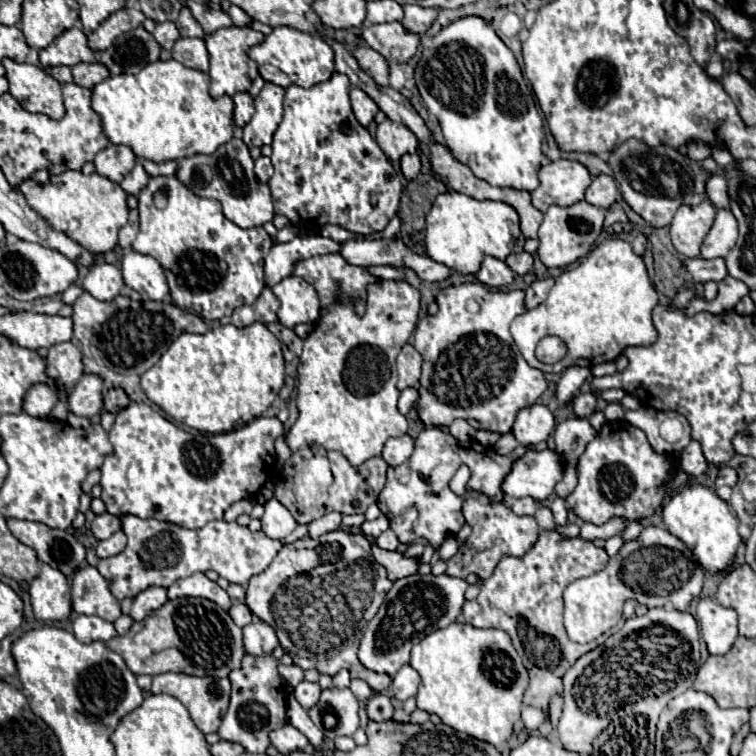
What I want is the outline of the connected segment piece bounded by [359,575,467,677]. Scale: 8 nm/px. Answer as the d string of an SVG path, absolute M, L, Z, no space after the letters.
M409 575L405 579L399 579L393 583L393 589L387 593L379 613L369 621L363 637L361 637L361 645L359 645L359 661L375 671L375 673L385 673L389 677L393 677L403 665L409 663L409 651L415 643L419 643L425 635L433 633L435 629L447 627L449 623L453 623L457 619L457 615L461 613L461 607L465 603L465 593L467 589L467 581L459 579L459 577L449 577L449 575Z

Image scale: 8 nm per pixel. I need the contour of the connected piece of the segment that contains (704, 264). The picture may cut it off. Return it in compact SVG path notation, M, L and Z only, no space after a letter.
M683 259L683 265L687 267L691 279L695 283L707 283L707 281L723 281L727 277L727 267L725 267L725 261L723 259Z

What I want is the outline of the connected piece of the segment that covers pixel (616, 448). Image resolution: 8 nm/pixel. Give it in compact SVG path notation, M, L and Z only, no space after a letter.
M607 421L579 459L579 483L565 499L565 507L583 521L603 525L613 517L641 521L651 517L675 487L687 483L689 475L677 465L673 453L657 453L645 433L627 421Z

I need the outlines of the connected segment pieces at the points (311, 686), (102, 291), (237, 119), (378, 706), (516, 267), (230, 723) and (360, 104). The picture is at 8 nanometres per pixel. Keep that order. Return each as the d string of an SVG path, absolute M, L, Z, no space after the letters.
M301 681L301 683L293 689L293 693L295 693L295 699L301 703L301 707L311 709L311 707L315 707L315 705L317 705L319 695L321 695L321 689L319 689L319 685L317 685L317 683Z
M99 263L93 265L87 273L87 277L83 279L83 289L89 291L95 299L99 301L111 301L113 297L117 297L123 289L123 281L121 281L121 271L111 265L111 263Z
M235 93L233 103L235 103L233 125L237 129L243 129L249 123L249 119L253 117L253 99L249 93Z
M375 693L367 703L367 715L373 721L389 721L393 717L393 705L387 695Z
M521 251L521 253L511 253L505 263L517 273L517 275L525 275L531 271L533 267L533 255L529 255L527 251Z
M245 655L243 667L233 671L229 679L233 685L231 703L221 721L221 727L217 729L217 735L223 741L243 745L249 753L265 753L265 749L269 747L269 733L287 723L285 683L279 677L277 661L271 655Z
M351 87L351 107L353 107L353 113L355 113L357 121L363 127L367 127L373 121L375 113L379 111L377 103L367 93L363 93L359 87Z

